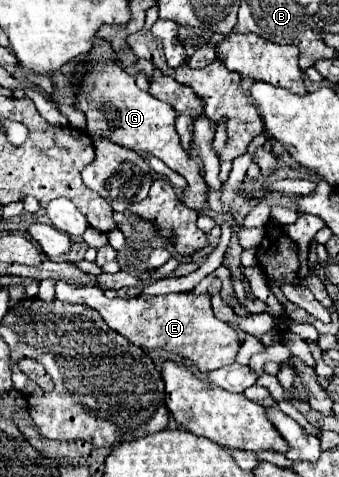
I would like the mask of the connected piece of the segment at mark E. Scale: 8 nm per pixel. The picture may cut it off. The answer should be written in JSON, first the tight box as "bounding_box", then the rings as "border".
{"bounding_box":[56,282,238,372],"border":[[[58,282],[56,298],[62,302],[84,304],[98,310],[104,322],[122,334],[128,342],[152,352],[156,348],[178,354],[190,360],[200,372],[212,372],[232,364],[238,354],[238,332],[232,324],[218,320],[212,314],[210,294],[164,294],[164,296],[134,296],[134,298],[106,298],[96,286],[70,286]]]}

